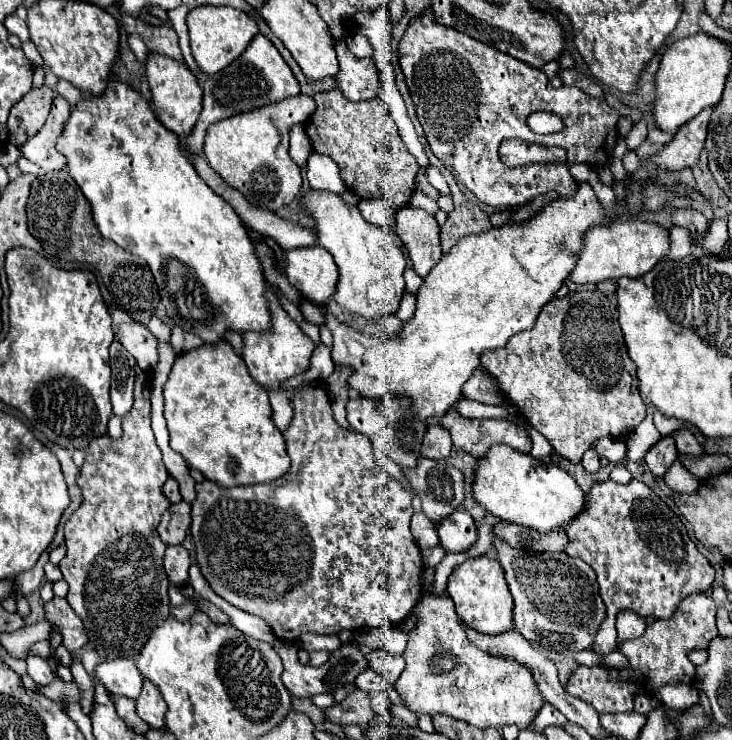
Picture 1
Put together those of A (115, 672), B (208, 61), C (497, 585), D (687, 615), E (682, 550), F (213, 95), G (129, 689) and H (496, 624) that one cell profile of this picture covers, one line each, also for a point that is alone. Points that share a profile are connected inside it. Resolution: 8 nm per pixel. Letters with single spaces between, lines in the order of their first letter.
A G
B
C H
D
E
F

